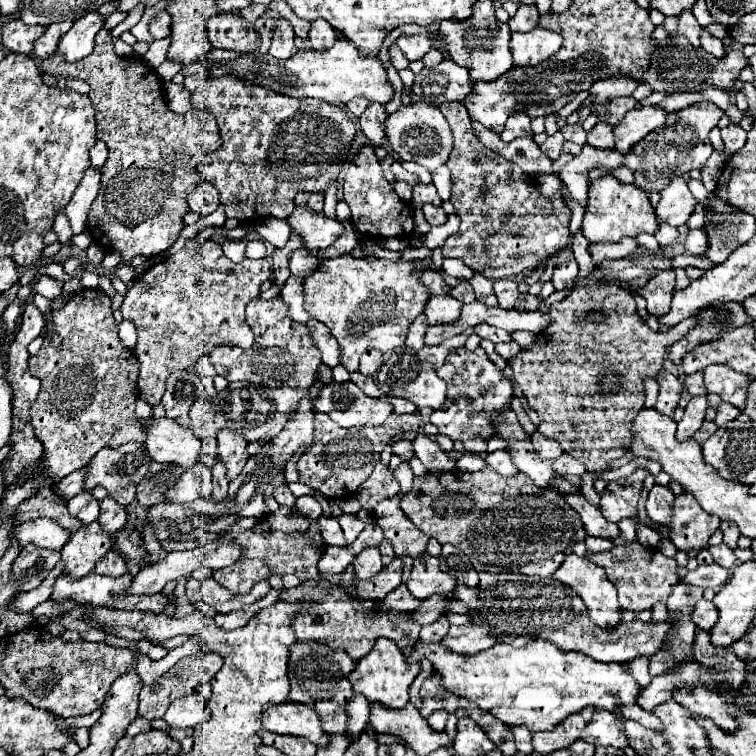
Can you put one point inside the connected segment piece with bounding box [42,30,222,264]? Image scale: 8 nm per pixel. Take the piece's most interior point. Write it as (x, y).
(153, 154)

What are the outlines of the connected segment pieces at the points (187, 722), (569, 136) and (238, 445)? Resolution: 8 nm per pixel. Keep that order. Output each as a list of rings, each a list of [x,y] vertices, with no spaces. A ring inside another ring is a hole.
[[[194,692],[172,702],[164,720],[170,724],[170,728],[194,728],[208,720],[208,714],[208,702],[198,692]]]
[[[575,123],[567,126],[566,124],[561,128],[561,131],[565,140],[572,141],[582,146],[586,144],[587,133],[581,125]]]
[[[222,428],[216,438],[218,438],[218,458],[228,466],[228,476],[236,478],[250,458],[246,450],[248,440],[242,434],[232,432],[228,428]]]

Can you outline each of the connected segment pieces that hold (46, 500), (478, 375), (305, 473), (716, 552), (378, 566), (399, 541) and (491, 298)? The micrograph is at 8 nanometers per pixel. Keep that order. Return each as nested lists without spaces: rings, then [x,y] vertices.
[[[54,486],[38,490],[28,502],[22,502],[16,522],[44,516],[44,518],[56,518],[56,522],[64,522],[64,526],[76,526],[76,530],[78,530],[80,522],[76,522],[76,518],[72,518],[68,514],[66,502],[62,498],[56,498],[56,494],[52,490],[54,490]]]
[[[466,348],[452,350],[444,366],[438,368],[438,376],[448,384],[448,392],[446,402],[442,404],[442,408],[432,412],[430,422],[440,428],[440,434],[452,440],[460,440],[466,452],[486,452],[488,438],[498,434],[496,430],[492,430],[492,414],[502,412],[510,406],[510,400],[514,396],[512,382],[500,374],[500,370],[482,348],[476,348],[472,352]]]
[[[316,414],[316,418],[314,418],[314,444],[310,448],[306,448],[306,452],[300,456],[300,460],[296,464],[296,470],[300,474],[298,482],[322,492],[326,498],[340,498],[342,494],[352,496],[352,494],[356,494],[358,486],[368,480],[374,466],[380,462],[380,454],[382,454],[382,450],[390,438],[392,438],[392,434],[388,434],[384,426],[342,428],[332,418],[328,418],[328,414]]]
[[[726,544],[710,546],[708,550],[710,550],[710,554],[712,554],[712,558],[714,558],[714,562],[716,562],[716,564],[720,564],[720,566],[724,566],[724,568],[734,566],[736,556],[734,556],[734,552],[732,552],[732,550],[730,550]]]
[[[364,548],[352,562],[354,572],[360,580],[368,580],[376,576],[382,570],[382,560],[380,560],[380,550],[378,548]]]
[[[400,496],[378,502],[374,520],[384,530],[384,536],[392,542],[396,556],[416,558],[418,554],[426,552],[428,536],[422,534],[400,510]]]
[[[474,272],[474,276],[470,278],[470,284],[474,288],[474,294],[476,294],[476,300],[478,302],[484,302],[486,306],[498,306],[498,300],[496,300],[496,294],[492,290],[492,280],[484,278],[482,274]]]

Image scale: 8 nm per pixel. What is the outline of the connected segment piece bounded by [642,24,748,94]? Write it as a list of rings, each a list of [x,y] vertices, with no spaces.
[[[656,26],[652,32],[652,42],[656,50],[652,52],[650,66],[642,76],[642,82],[648,84],[654,92],[700,92],[704,88],[720,88],[730,90],[732,82],[738,80],[740,70],[748,64],[748,58],[740,50],[726,52],[724,58],[714,58],[712,54],[704,52],[702,48],[694,48],[682,34],[668,34],[664,26]]]

